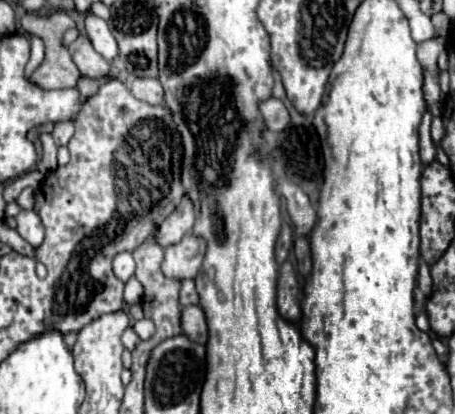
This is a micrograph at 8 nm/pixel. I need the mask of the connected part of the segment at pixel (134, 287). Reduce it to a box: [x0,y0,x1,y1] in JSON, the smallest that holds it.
[125,277,143,305]

